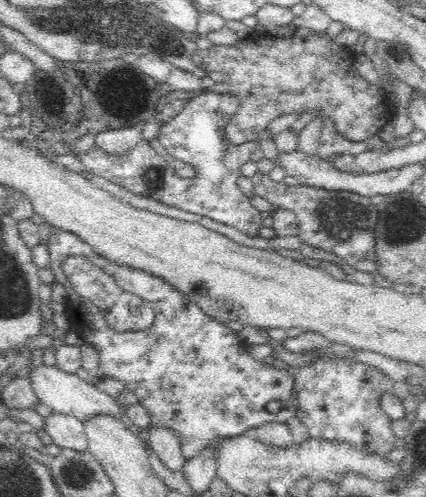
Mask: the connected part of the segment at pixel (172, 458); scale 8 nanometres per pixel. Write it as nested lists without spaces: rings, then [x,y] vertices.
[[[151,426],[149,429],[151,449],[169,470],[182,470],[186,463],[181,449],[181,440],[175,431],[167,427]]]

